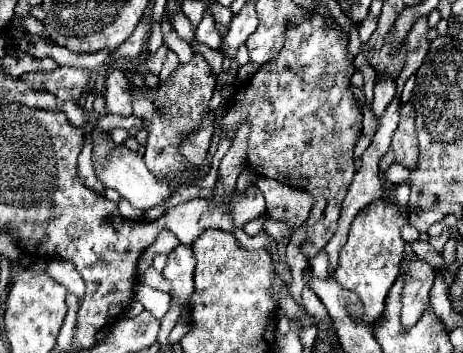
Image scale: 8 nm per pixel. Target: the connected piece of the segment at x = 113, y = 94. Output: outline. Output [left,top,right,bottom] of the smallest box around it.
[106,69,132,115]

